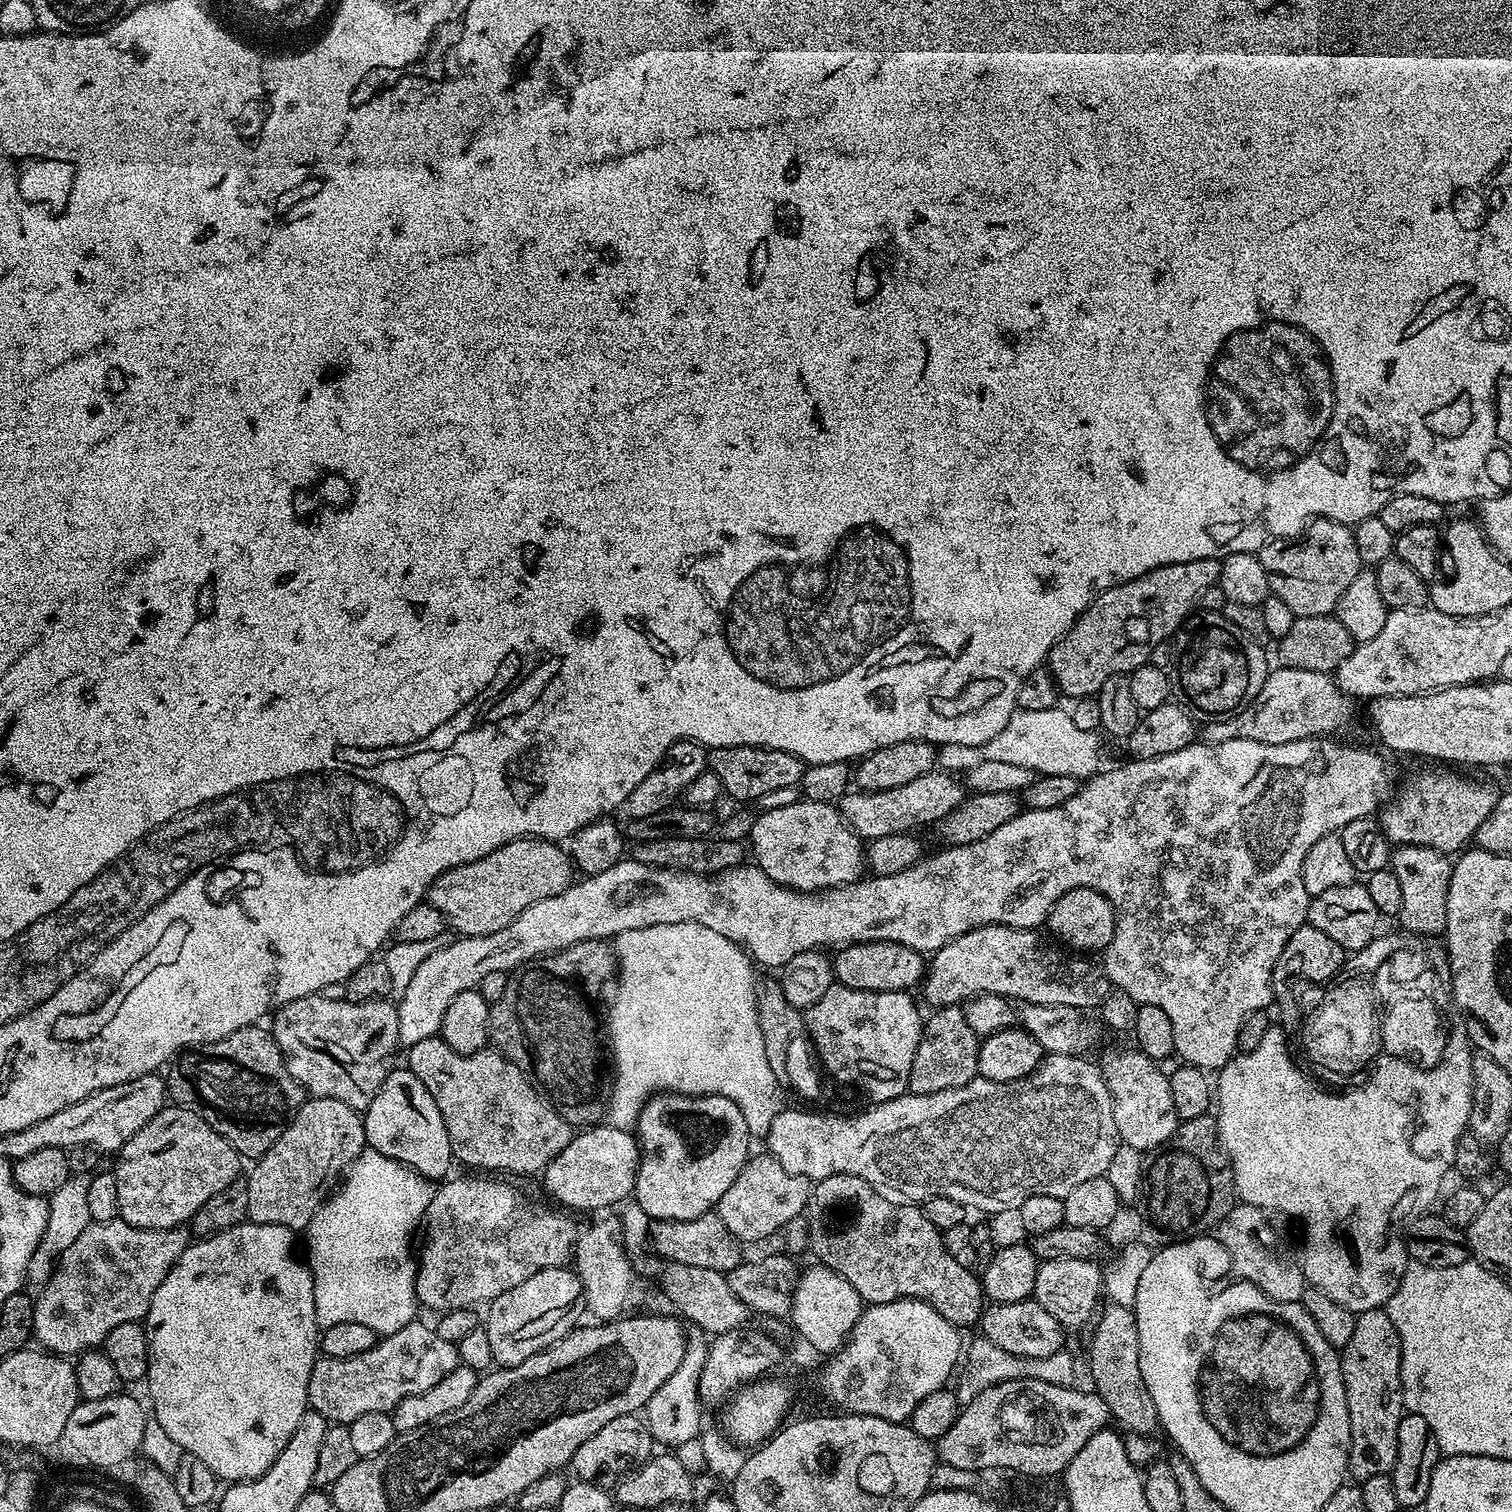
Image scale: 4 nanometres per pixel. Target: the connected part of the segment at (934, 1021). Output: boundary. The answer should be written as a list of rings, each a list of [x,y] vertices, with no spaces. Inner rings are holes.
[[[944,1005],[925,1019],[914,1063],[910,1068],[908,1089],[911,1095],[932,1094],[938,1090],[956,1089],[977,1077],[980,1037],[967,1025],[959,1005]]]

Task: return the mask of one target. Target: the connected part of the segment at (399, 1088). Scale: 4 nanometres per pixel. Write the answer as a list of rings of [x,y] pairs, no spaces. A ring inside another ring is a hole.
[[[393,1067],[362,1119],[364,1138],[371,1151],[386,1154],[386,1158],[394,1158],[433,1182],[443,1181],[451,1173],[448,1171],[454,1165],[454,1157],[446,1134],[446,1122],[442,1122],[442,1114],[438,1114],[438,1106],[434,1098],[430,1098],[430,1090],[418,1082],[408,1067]]]

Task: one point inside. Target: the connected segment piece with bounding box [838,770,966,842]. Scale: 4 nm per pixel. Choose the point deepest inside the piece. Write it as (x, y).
(873, 815)

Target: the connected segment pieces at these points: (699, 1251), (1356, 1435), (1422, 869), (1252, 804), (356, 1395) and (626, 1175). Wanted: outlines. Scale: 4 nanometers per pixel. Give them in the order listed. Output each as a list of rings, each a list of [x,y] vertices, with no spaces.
[[[715,1211],[689,1220],[654,1220],[647,1226],[648,1236],[652,1239],[651,1251],[666,1262],[702,1266],[702,1270],[718,1270],[725,1274],[742,1263],[741,1241],[726,1230],[722,1218]]]
[[[1371,1308],[1359,1313],[1354,1326],[1354,1335],[1340,1352],[1342,1382],[1346,1386],[1346,1406],[1350,1414],[1350,1438],[1352,1445],[1348,1451],[1348,1470],[1361,1481],[1372,1476],[1391,1473],[1396,1461],[1396,1431],[1400,1419],[1406,1415],[1404,1399],[1400,1397],[1400,1340],[1396,1337],[1394,1322],[1390,1322],[1384,1308]]]
[[[1402,844],[1393,847],[1390,867],[1398,878],[1398,886],[1402,886],[1402,906],[1398,920],[1404,923],[1405,933],[1416,938],[1439,937],[1443,933],[1446,926],[1446,894],[1450,890],[1452,866],[1453,861],[1445,853],[1430,846]]]
[[[1238,738],[1217,744],[1193,742],[1187,744],[1182,750],[1174,750],[1170,754],[1162,754],[1158,758],[1146,758],[1145,760],[1132,758],[1127,761],[1129,764],[1120,764],[1117,768],[1110,769],[1109,772],[1101,770],[1095,776],[1083,781],[1079,790],[1074,794],[1074,798],[1066,798],[1066,802],[1062,802],[1062,806],[1050,806],[1050,810],[1038,810],[1037,808],[1021,810],[1017,816],[1010,818],[1010,822],[1006,822],[1006,826],[998,826],[998,830],[986,834],[986,838],[982,838],[978,842],[944,846],[941,847],[941,852],[934,856],[925,855],[914,866],[910,866],[906,870],[898,870],[898,874],[869,875],[867,878],[858,880],[855,884],[844,884],[840,888],[829,888],[822,892],[795,892],[792,888],[784,888],[778,882],[770,879],[761,868],[755,866],[749,866],[749,868],[737,866],[727,868],[724,872],[701,874],[699,872],[678,872],[675,868],[655,868],[631,858],[621,858],[617,864],[610,866],[610,870],[604,870],[602,874],[594,876],[584,876],[573,882],[566,890],[562,890],[562,894],[554,894],[554,898],[542,898],[542,902],[534,902],[534,906],[526,906],[526,910],[522,910],[522,914],[518,914],[518,918],[514,918],[514,922],[510,922],[510,926],[506,926],[502,930],[494,930],[494,934],[460,936],[453,944],[448,944],[445,948],[437,947],[429,952],[428,957],[418,966],[418,970],[414,970],[414,978],[410,978],[410,986],[406,986],[406,990],[399,993],[398,996],[396,1013],[398,1014],[400,1044],[411,1046],[422,1042],[422,1038],[437,1035],[450,1002],[454,1002],[454,998],[458,998],[458,994],[479,986],[482,978],[486,978],[486,974],[511,973],[537,957],[560,952],[574,943],[588,939],[608,940],[622,935],[626,930],[638,930],[655,924],[694,922],[706,926],[710,930],[718,930],[718,934],[730,938],[734,943],[740,945],[757,965],[765,964],[768,968],[779,970],[796,954],[817,950],[836,950],[845,944],[894,942],[921,954],[931,954],[937,952],[942,946],[946,946],[954,938],[987,924],[1005,924],[1011,928],[1039,929],[1047,921],[1054,902],[1058,902],[1058,898],[1062,898],[1062,894],[1066,894],[1066,890],[1093,888],[1108,899],[1110,906],[1114,906],[1114,914],[1116,915],[1114,938],[1102,953],[1102,967],[1109,985],[1113,989],[1130,994],[1130,998],[1137,1000],[1140,1005],[1158,1006],[1169,1016],[1170,1026],[1174,1026],[1175,1055],[1181,1056],[1184,1059],[1181,1061],[1185,1065],[1205,1070],[1219,1070],[1227,1066],[1232,1061],[1232,1057],[1237,1055],[1236,1043],[1238,1042],[1238,1030],[1242,1030],[1242,1022],[1246,1022],[1246,1018],[1250,1014],[1265,1011],[1269,1007],[1267,1004],[1273,1003],[1272,975],[1274,974],[1274,966],[1278,962],[1286,942],[1290,942],[1294,930],[1298,930],[1308,919],[1310,897],[1302,882],[1302,862],[1306,862],[1306,854],[1310,854],[1310,846],[1314,846],[1314,842],[1318,842],[1318,838],[1339,833],[1340,829],[1346,826],[1346,822],[1354,822],[1354,818],[1372,816],[1389,799],[1388,787],[1392,784],[1392,772],[1388,769],[1387,762],[1378,753],[1371,752],[1368,748],[1351,748],[1348,744],[1335,744],[1334,741],[1335,739],[1332,738],[1309,738],[1298,742],[1271,744],[1270,742],[1254,742],[1246,738]]]
[[[421,1322],[402,1326],[394,1334],[383,1337],[375,1348],[354,1358],[330,1358],[321,1355],[312,1367],[308,1383],[308,1403],[311,1411],[322,1414],[333,1424],[352,1424],[354,1418],[371,1412],[391,1413],[410,1394],[422,1394],[437,1382],[442,1382],[450,1370],[460,1363],[459,1347],[446,1338],[438,1338],[435,1327]]]
[[[604,1122],[577,1131],[572,1141],[548,1164],[542,1173],[544,1188],[565,1209],[596,1212],[624,1200],[636,1191],[636,1171],[640,1168],[642,1153],[637,1137],[629,1129],[613,1128]]]

